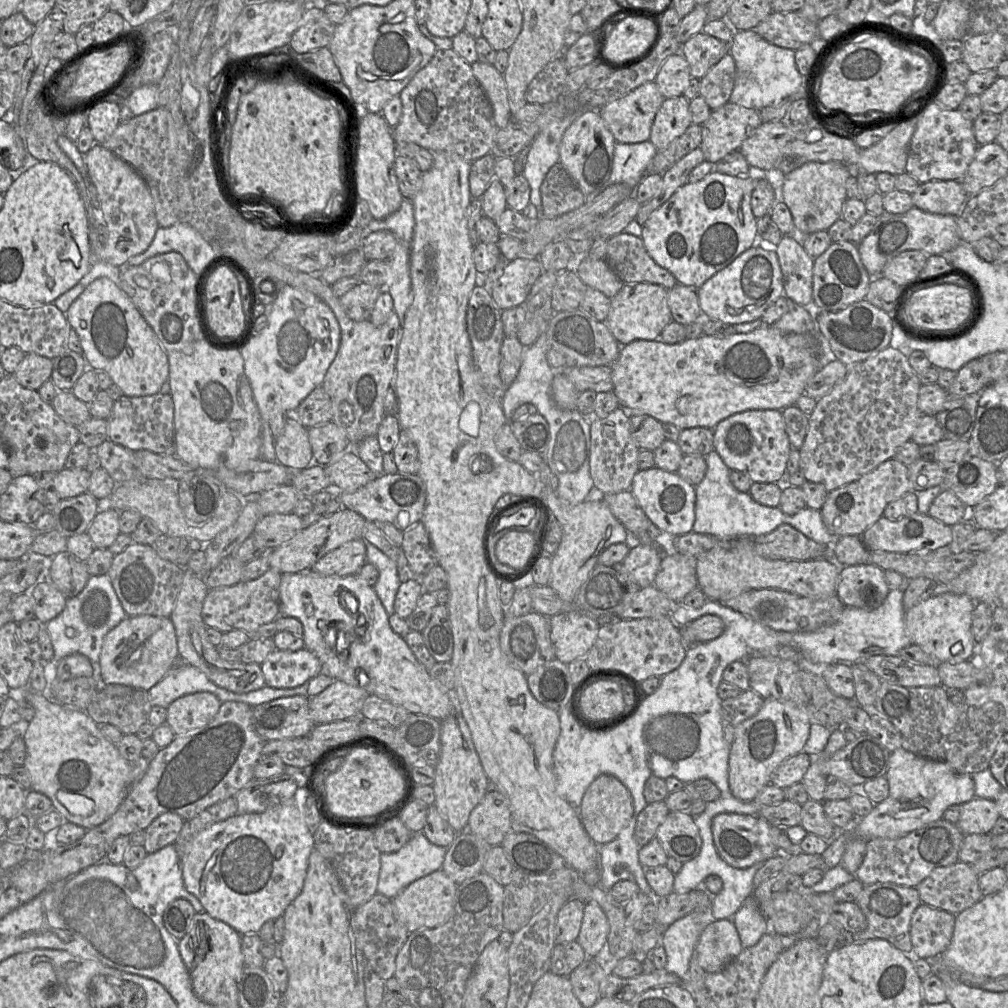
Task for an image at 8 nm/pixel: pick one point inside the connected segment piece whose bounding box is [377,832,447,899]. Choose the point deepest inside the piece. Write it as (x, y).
(419, 857)

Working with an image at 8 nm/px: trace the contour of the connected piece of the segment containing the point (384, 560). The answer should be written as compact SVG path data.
M365 542L367 562L376 566L379 579L373 586L388 615L395 613L394 601L401 579L396 563L380 549Z

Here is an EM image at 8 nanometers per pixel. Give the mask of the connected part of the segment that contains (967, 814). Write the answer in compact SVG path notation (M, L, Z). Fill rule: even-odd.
M973 798L962 804L960 818L956 825L964 835L990 834L999 818L994 800Z

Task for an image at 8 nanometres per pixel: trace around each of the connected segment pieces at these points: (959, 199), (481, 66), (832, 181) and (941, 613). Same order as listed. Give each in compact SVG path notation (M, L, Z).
M958 180L921 183L911 194L913 205L923 211L958 216L969 198Z
M478 60L471 64L471 68L491 104L498 129L506 127L512 120L512 114L503 74L493 64Z
M838 161L807 162L784 176L780 199L791 211L795 228L802 234L827 231L837 220L842 219L842 209L847 200L846 182L854 169Z
M965 594L931 595L905 612L904 626L911 644L918 645L937 663L959 663L975 652L971 624L976 601Z

